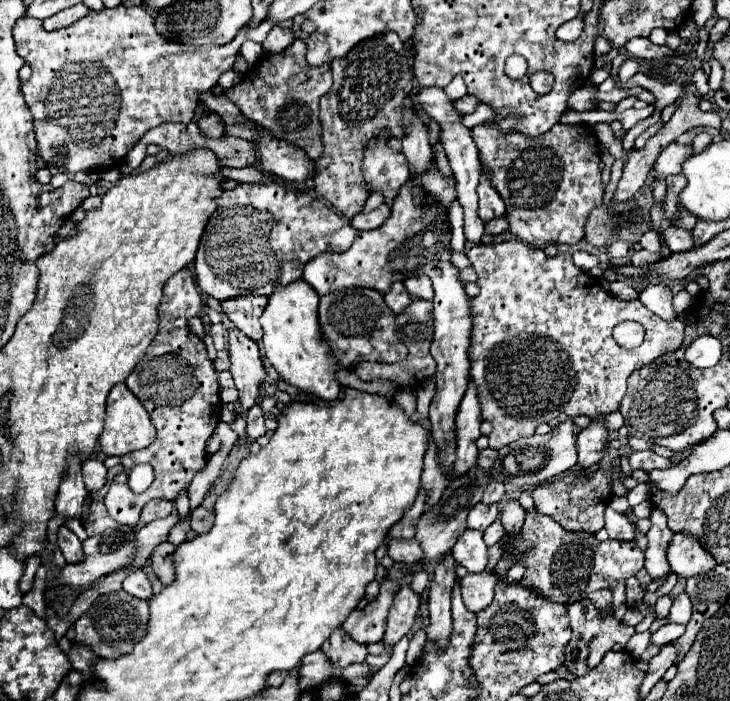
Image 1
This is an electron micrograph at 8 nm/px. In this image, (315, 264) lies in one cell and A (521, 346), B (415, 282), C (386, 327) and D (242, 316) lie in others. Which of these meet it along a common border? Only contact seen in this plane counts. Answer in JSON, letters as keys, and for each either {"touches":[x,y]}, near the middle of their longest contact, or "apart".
{"A":{"touches":[469,339]},"B":{"touches":[427,277]},"C":{"touches":[354,287]},"D":"apart"}

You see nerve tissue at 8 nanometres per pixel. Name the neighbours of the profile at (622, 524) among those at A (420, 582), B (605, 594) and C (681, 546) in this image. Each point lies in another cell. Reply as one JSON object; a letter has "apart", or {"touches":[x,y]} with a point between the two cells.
{"A":"apart","B":"apart","C":"apart"}

